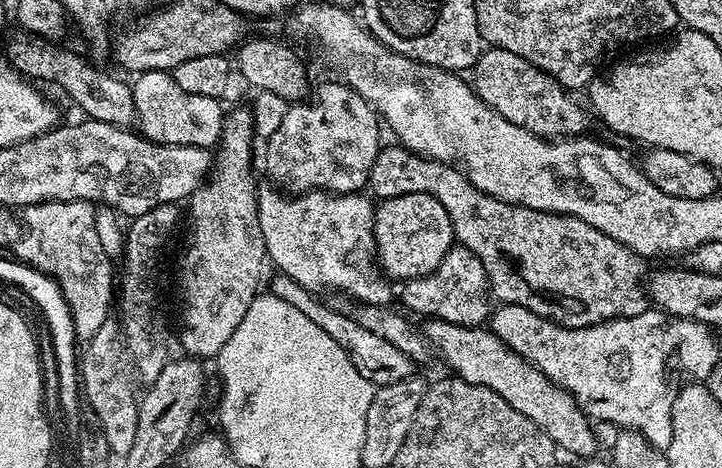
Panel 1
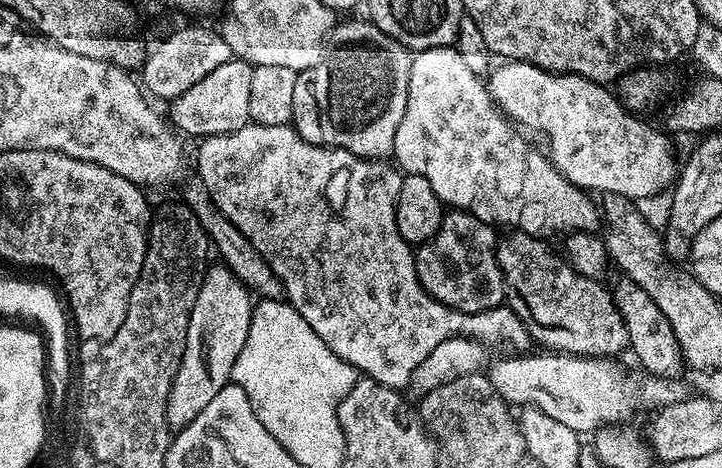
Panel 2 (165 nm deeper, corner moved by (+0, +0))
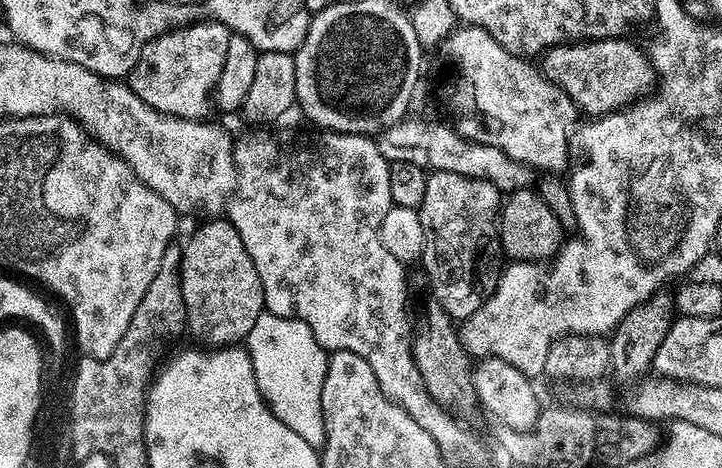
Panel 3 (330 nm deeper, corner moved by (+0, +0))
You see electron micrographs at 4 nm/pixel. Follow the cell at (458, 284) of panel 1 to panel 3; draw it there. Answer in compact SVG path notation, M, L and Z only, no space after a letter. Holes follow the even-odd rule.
M433 171L426 182L426 198L422 198L422 202L418 209L422 222L422 231L425 235L422 265L424 264L424 272L428 275L428 284L432 287L432 296L436 299L433 301L435 301L443 312L450 314L453 320L457 322L465 320L470 314L474 314L474 310L478 310L478 306L482 306L482 302L486 302L488 295L496 289L496 281L500 279L500 273L502 271L502 249L500 247L498 217L501 203L502 192L489 180L483 180L482 178L464 177L462 174Z

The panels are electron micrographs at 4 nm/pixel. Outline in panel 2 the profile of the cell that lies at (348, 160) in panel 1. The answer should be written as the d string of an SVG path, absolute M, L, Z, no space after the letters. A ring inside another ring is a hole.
M341 19L327 37L320 60L314 66L296 73L290 123L296 133L311 144L341 148L355 156L363 156L365 160L383 161L392 156L394 134L398 134L398 126L402 122L413 53L382 30L378 30L378 26L371 19L363 19Z

